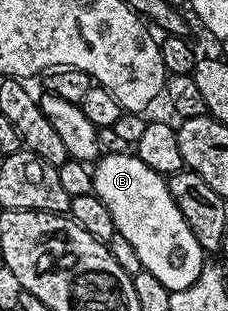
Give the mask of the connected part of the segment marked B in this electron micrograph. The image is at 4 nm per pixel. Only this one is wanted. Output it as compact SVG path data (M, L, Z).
M103 153L93 167L93 194L105 201L118 238L123 238L135 250L142 270L153 273L153 277L172 292L189 289L189 285L197 281L205 266L205 252L197 237L193 237L193 229L185 225L185 217L181 217L181 209L177 209L162 174L135 153Z

